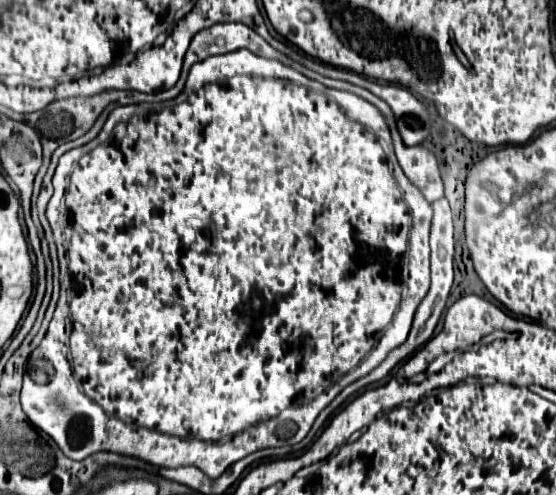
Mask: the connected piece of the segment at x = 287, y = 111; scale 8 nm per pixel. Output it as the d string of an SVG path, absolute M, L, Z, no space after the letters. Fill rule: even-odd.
M247 49L229 53L229 55L217 55L213 59L205 59L201 63L195 63L189 71L189 79L183 87L183 91L171 99L171 101L163 101L163 103L137 103L137 105L125 105L125 107L115 107L101 133L89 141L83 147L71 149L65 155L61 155L59 165L55 169L53 175L53 187L55 193L51 197L51 203L47 205L47 219L51 225L55 243L57 246L57 254L60 266L60 295L57 302L55 312L47 329L45 339L41 341L41 345L29 355L27 361L27 369L25 369L25 379L23 379L23 389L21 389L21 405L25 415L29 417L29 421L39 427L41 431L45 431L57 445L59 449L75 461L81 461L97 451L117 451L123 455L131 455L131 457L139 457L143 461L149 461L153 465L161 465L161 467L181 467L181 465L195 465L199 467L205 475L209 475L211 479L217 479L223 475L223 471L233 465L235 461L247 457L253 451L259 449L267 449L267 447L283 447L283 445L295 445L299 443L311 429L315 417L353 381L365 377L367 373L371 373L395 347L403 345L411 323L413 323L413 315L417 305L421 303L421 299L427 295L430 288L430 230L433 218L433 208L431 203L427 203L423 199L423 195L411 187L411 183L407 181L407 201L401 195L401 189L397 187L397 183L401 183L401 179L407 179L405 173L401 169L398 161L393 163L393 171L397 171L397 179L393 175L393 171L389 171L389 165L385 163L385 151L389 151L389 155L395 155L393 140L388 125L385 125L383 114L375 105L367 102L361 97L346 92L345 89L327 89L325 85L307 79L305 75L301 75L299 71L295 71L289 65L283 65L275 59L267 59L267 57L259 57L255 53L249 53Z

